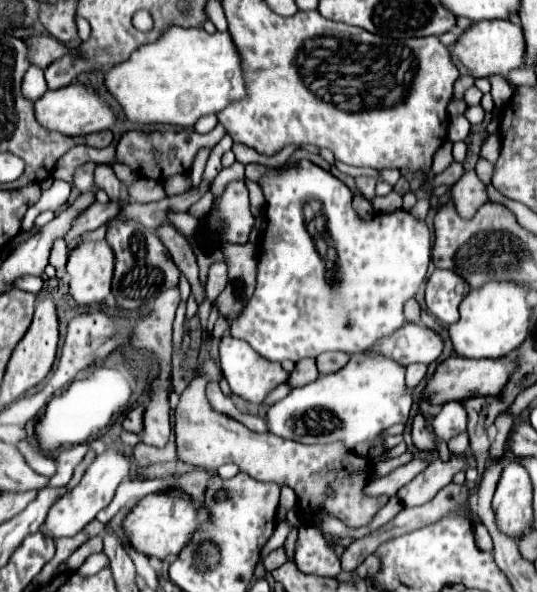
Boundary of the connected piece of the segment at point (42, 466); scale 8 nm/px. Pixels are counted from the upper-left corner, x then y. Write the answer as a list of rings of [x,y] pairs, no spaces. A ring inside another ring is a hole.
[[[19,443],[17,447],[23,451],[23,455],[27,457],[29,465],[31,465],[31,467],[33,467],[37,473],[47,475],[47,477],[51,477],[53,473],[57,473],[57,465],[55,465],[53,457],[43,455],[43,453],[41,453],[41,451],[37,451],[35,447],[31,447],[29,443]]]

